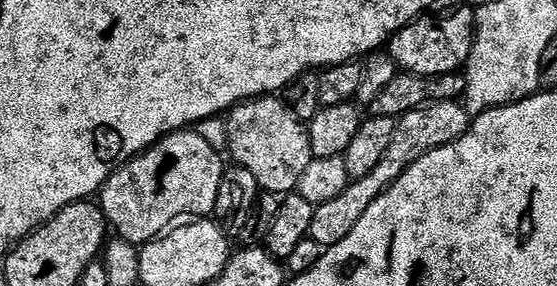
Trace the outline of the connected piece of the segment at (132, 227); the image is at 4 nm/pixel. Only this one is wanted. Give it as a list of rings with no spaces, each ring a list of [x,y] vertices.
[[[185,128],[166,135],[138,157],[117,167],[115,173],[104,182],[98,202],[105,221],[111,229],[115,229],[113,231],[117,237],[143,246],[147,242],[155,241],[180,219],[203,218],[215,211],[226,162],[223,162],[222,154],[214,150],[211,141],[196,132],[198,131]]]

